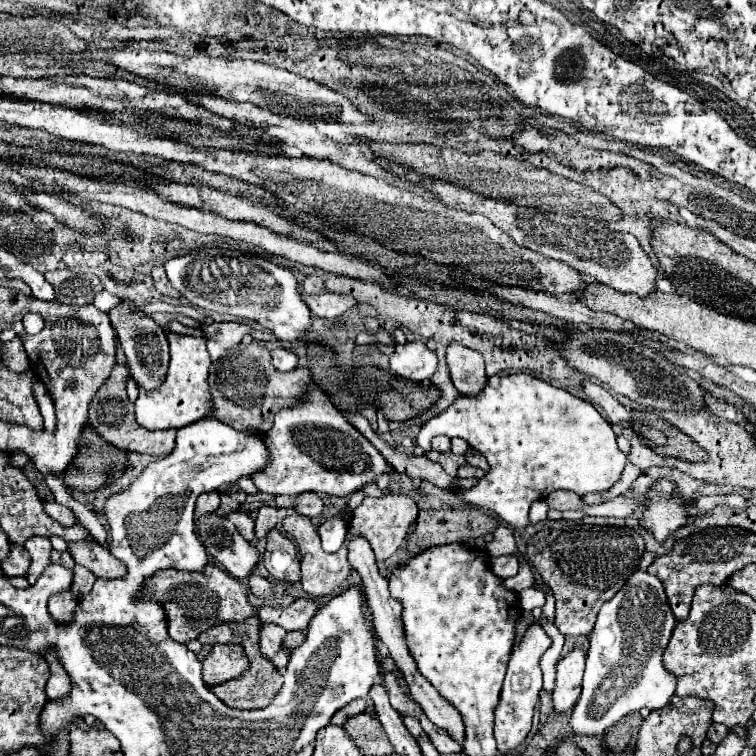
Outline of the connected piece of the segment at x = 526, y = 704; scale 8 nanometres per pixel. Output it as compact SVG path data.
M531 624L525 632L520 646L512 652L506 680L502 686L500 702L494 712L494 738L498 742L498 752L508 754L520 744L524 744L530 728L532 728L532 714L542 690L542 670L540 670L540 656L550 648L552 640L542 630L542 626Z

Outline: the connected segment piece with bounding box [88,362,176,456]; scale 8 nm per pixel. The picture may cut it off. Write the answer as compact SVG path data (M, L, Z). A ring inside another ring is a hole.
M114 364L112 376L100 386L100 390L96 392L96 398L92 398L92 404L88 408L90 412L90 426L112 446L116 446L122 452L138 452L138 454L150 454L150 456L166 456L172 452L174 448L174 440L176 440L176 430L158 430L158 432L150 432L146 428L142 428L140 424L136 424L134 418L134 404L128 400L126 394L126 382L130 378L130 372L124 364Z

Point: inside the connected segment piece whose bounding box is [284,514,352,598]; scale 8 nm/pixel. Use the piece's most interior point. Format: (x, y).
(321, 573)

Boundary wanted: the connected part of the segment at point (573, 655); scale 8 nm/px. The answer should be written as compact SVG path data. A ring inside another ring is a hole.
M582 644L574 646L558 664L556 674L556 688L554 688L554 708L558 712L570 710L582 692L582 674L584 674L584 662L586 662L586 650Z

